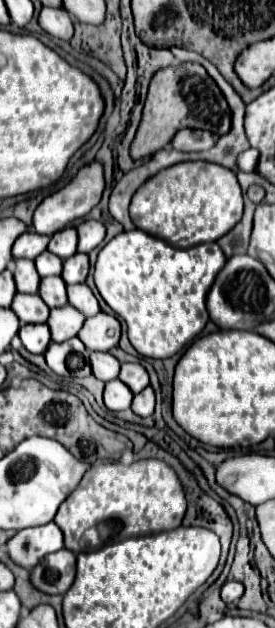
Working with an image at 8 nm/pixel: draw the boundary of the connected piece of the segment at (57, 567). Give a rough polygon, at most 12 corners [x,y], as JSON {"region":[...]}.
{"region":[[62,548],[38,562],[30,582],[64,594],[76,576],[76,554]]}

